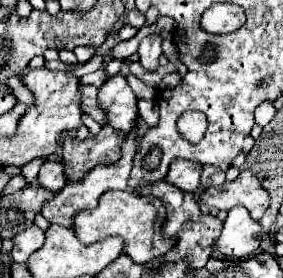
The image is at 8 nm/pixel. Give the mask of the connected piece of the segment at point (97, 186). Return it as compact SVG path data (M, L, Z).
M130 132L128 138L126 138L126 142L122 144L122 158L116 164L112 164L112 166L98 166L92 172L88 172L84 178L80 178L76 182L68 182L54 200L50 200L50 202L44 204L42 216L50 224L60 224L60 226L72 228L74 226L74 216L80 210L94 210L98 206L98 198L106 190L126 190L128 188L128 176L130 176L130 170L132 170L132 160L134 160L134 154L136 154L136 142L138 140L136 140L134 132Z

